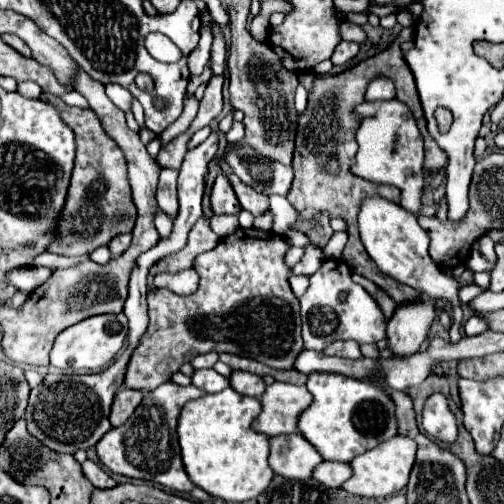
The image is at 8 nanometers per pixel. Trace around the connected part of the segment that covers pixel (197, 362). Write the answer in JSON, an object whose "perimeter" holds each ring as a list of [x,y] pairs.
{"perimeter":[[[208,352],[208,354],[196,356],[192,360],[192,366],[194,366],[194,370],[200,370],[200,368],[212,368],[216,362],[218,362],[218,352]]]}

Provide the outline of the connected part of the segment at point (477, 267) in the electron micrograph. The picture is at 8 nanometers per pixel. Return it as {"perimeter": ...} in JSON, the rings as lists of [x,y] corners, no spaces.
{"perimeter":[[[474,244],[472,252],[470,252],[470,258],[466,262],[466,268],[470,268],[472,272],[484,272],[484,270],[492,270],[494,264],[482,260],[482,256],[478,256],[478,244]]]}

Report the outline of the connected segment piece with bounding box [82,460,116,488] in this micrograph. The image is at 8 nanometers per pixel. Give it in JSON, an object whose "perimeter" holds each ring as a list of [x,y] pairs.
{"perimeter":[[[86,460],[86,462],[82,464],[82,468],[84,468],[86,478],[88,478],[96,488],[114,488],[114,486],[116,486],[116,482],[112,480],[112,476],[110,476],[102,466],[98,466],[96,462]]]}

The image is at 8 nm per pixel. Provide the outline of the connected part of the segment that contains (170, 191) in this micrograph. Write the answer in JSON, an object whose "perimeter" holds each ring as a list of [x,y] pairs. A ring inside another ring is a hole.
{"perimeter":[[[162,168],[160,172],[160,184],[158,184],[158,206],[162,212],[166,212],[170,218],[176,218],[178,214],[177,179],[179,171],[170,168]]]}

